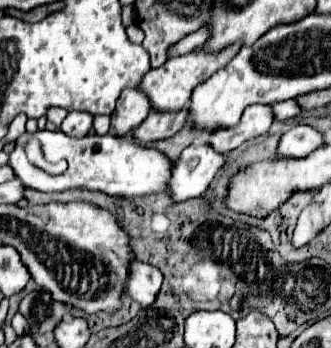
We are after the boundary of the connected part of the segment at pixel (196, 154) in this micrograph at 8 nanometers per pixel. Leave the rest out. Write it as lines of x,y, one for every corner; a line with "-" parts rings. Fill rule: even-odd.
198,145
188,147
174,165
170,179
170,195
174,201
198,197
206,191
214,175
222,169
228,155
216,155
212,147

